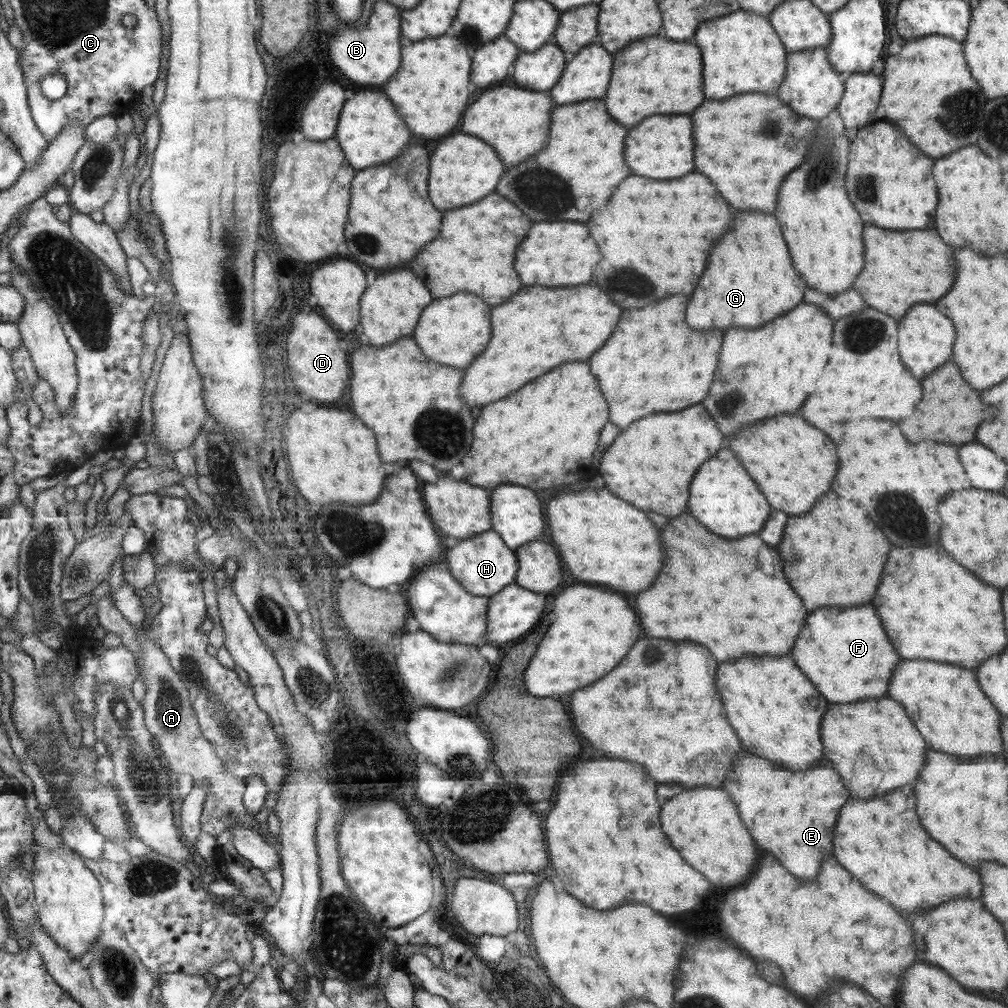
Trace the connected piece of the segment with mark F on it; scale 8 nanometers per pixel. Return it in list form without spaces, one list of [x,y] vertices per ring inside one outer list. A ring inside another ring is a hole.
[[[829,606],[808,614],[808,624],[804,624],[804,632],[796,638],[792,656],[812,676],[812,684],[834,704],[884,696],[892,670],[900,660],[872,606]]]

